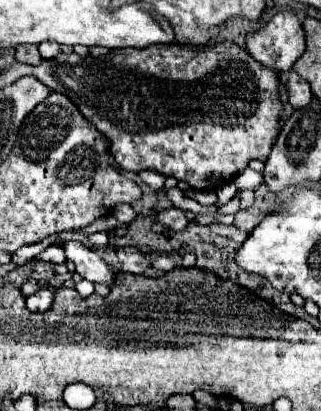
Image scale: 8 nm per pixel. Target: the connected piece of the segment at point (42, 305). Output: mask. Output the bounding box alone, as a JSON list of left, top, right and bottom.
[27,286,53,312]

